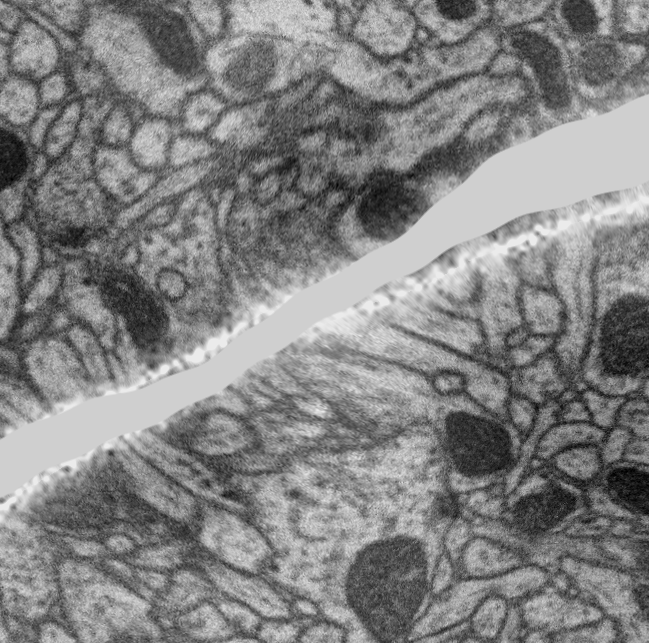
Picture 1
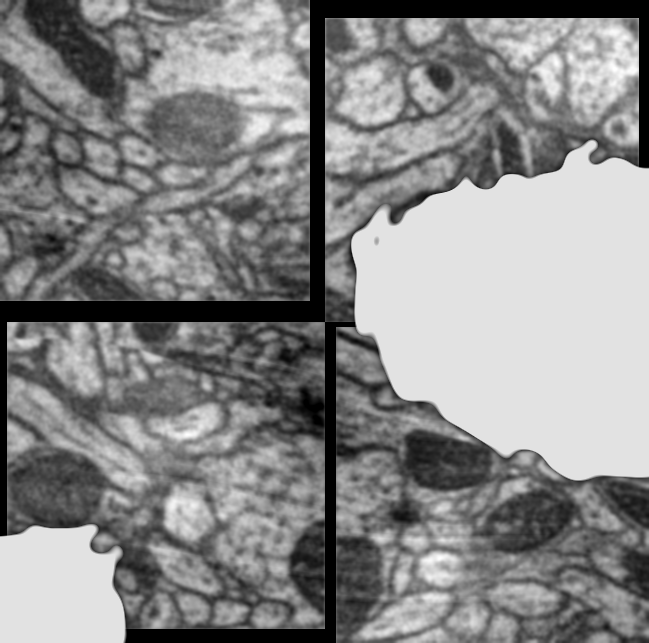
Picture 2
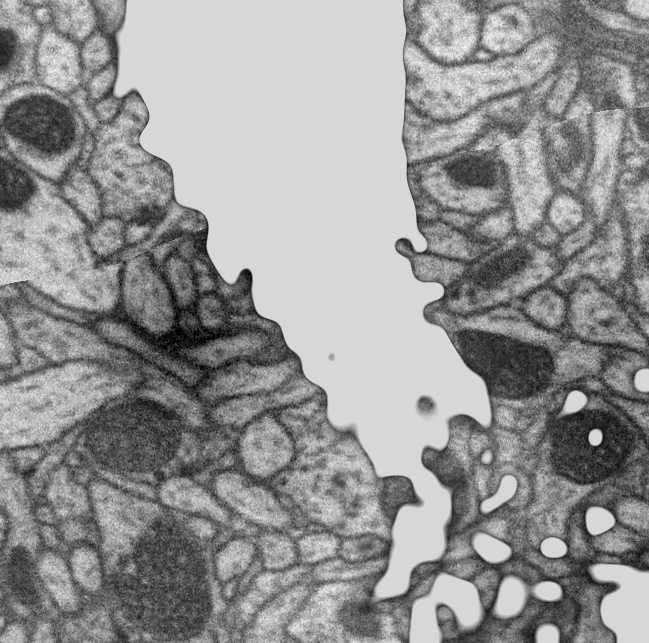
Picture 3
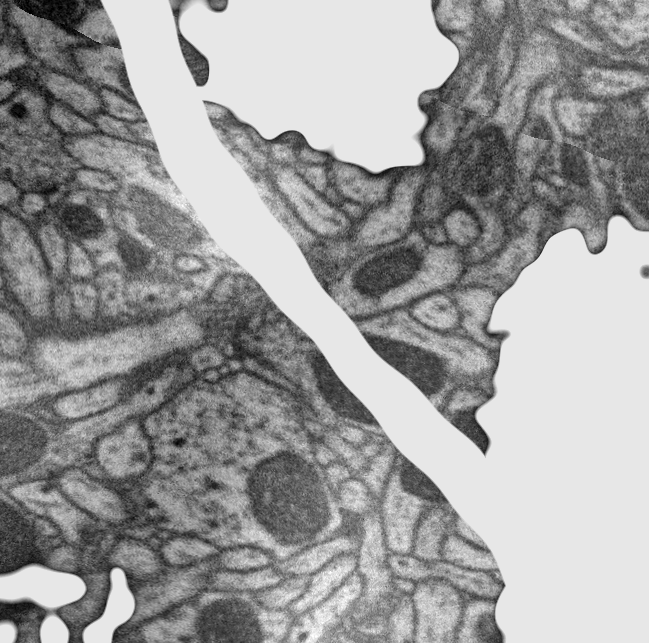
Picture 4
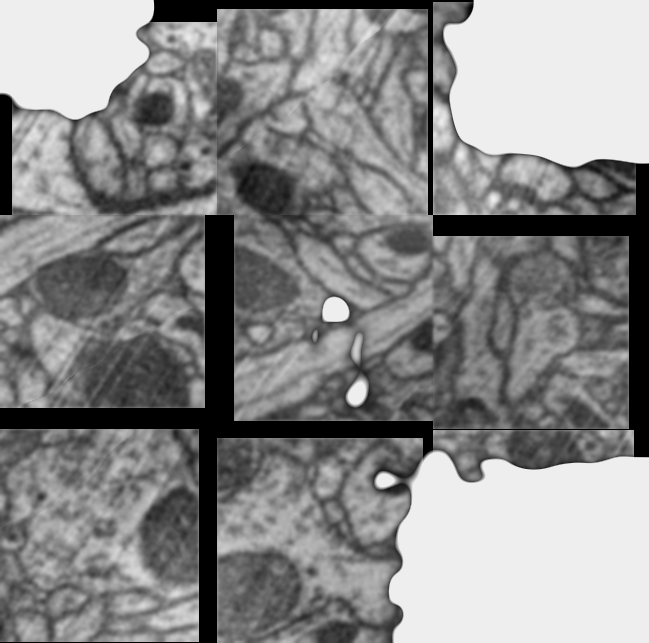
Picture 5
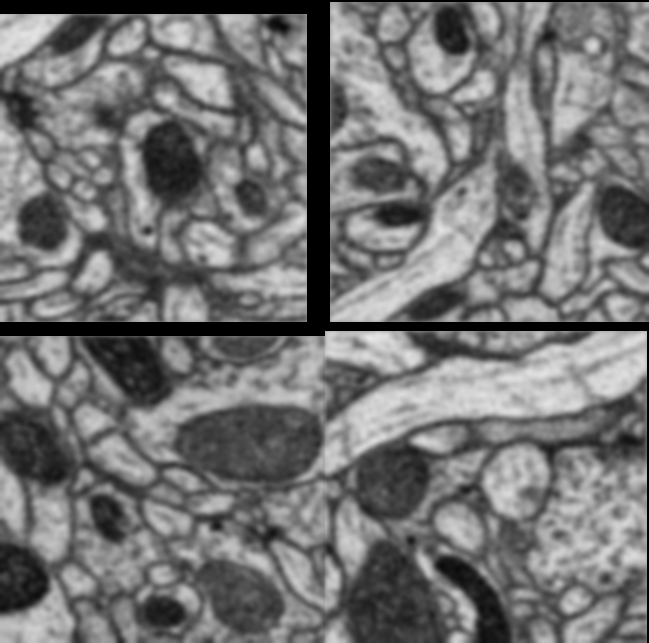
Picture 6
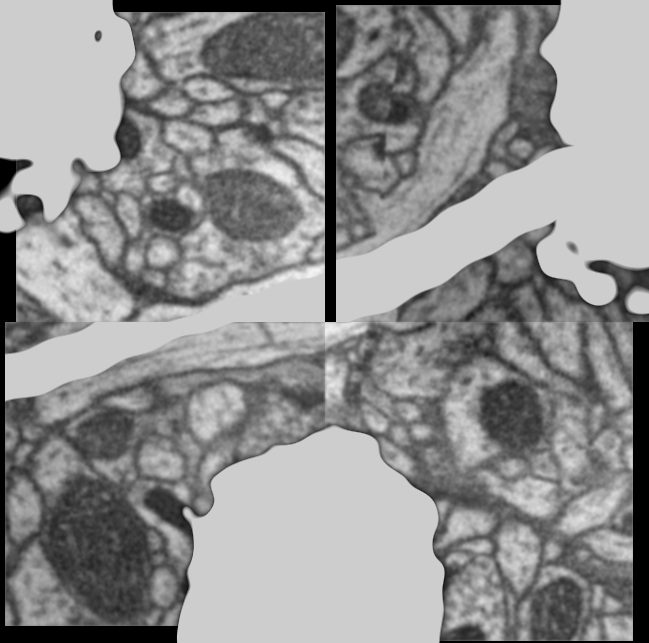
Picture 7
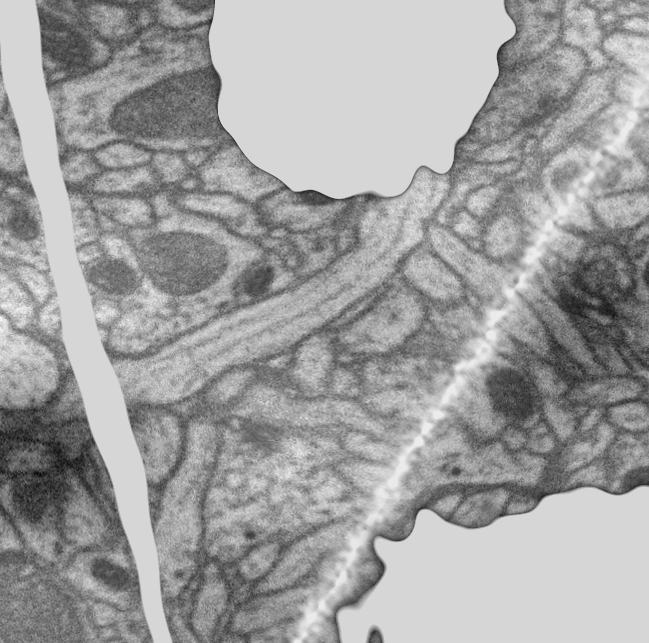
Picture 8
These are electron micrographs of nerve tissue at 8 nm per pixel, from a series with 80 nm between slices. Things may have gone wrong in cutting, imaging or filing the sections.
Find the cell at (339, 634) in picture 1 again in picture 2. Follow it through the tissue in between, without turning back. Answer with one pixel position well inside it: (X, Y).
(266, 616)

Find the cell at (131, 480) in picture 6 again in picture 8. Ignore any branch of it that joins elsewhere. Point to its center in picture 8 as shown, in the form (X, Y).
(5, 151)

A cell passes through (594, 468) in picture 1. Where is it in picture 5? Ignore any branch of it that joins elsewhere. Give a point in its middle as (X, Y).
(388, 203)

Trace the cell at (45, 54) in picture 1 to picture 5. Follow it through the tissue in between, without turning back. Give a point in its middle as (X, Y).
(440, 63)

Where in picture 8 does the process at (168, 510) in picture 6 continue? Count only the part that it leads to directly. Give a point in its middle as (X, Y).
(134, 212)

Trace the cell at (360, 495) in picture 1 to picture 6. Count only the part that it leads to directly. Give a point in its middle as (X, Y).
(628, 517)

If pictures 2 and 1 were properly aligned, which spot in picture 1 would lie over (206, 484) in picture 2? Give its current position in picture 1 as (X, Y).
(241, 502)

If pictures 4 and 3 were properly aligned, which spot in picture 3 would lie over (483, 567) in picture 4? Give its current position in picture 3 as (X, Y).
(637, 552)

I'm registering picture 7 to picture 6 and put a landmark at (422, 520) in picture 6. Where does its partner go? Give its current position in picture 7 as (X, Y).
(132, 464)

